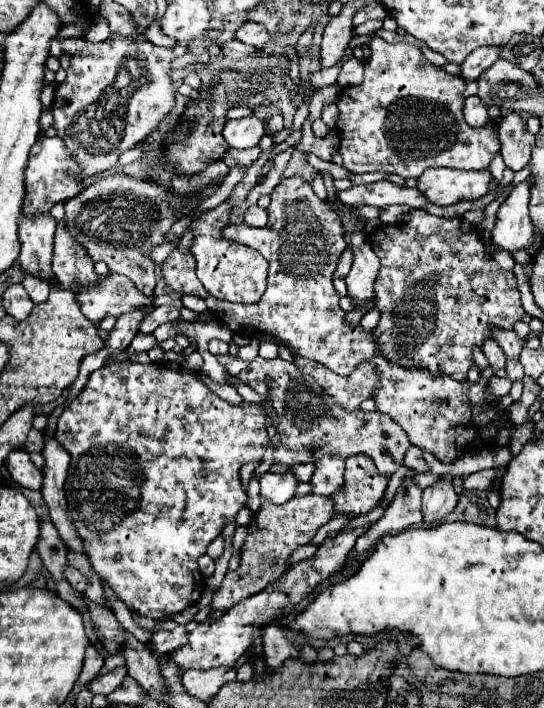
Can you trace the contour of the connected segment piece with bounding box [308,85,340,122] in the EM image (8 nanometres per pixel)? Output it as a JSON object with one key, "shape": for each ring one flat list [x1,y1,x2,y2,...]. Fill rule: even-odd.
{"shape":[[337,85,326,86,316,90,308,100,308,111,312,122,321,117,324,107,330,103,336,103,340,97,340,89]]}

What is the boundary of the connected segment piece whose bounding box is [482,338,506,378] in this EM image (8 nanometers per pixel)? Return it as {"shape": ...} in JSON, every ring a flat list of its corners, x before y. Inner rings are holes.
{"shape":[[488,338,482,346,486,358,488,358,488,364,492,366,494,370,494,376,506,376,506,354,500,350,500,346,496,346,496,342,492,342,492,338]]}

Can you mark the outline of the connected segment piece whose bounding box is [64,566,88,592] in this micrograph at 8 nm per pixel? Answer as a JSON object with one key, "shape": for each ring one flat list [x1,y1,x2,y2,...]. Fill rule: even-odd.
{"shape":[[68,566,68,570,64,570,64,576,68,578,68,582,70,582,78,592,84,592,84,590,86,590,86,586,88,586,86,576,84,576,80,570,76,570,74,566]]}

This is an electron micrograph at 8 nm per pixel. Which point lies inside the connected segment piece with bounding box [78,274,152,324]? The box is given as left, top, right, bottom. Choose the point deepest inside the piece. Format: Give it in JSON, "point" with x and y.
{"point":[115,295]}

